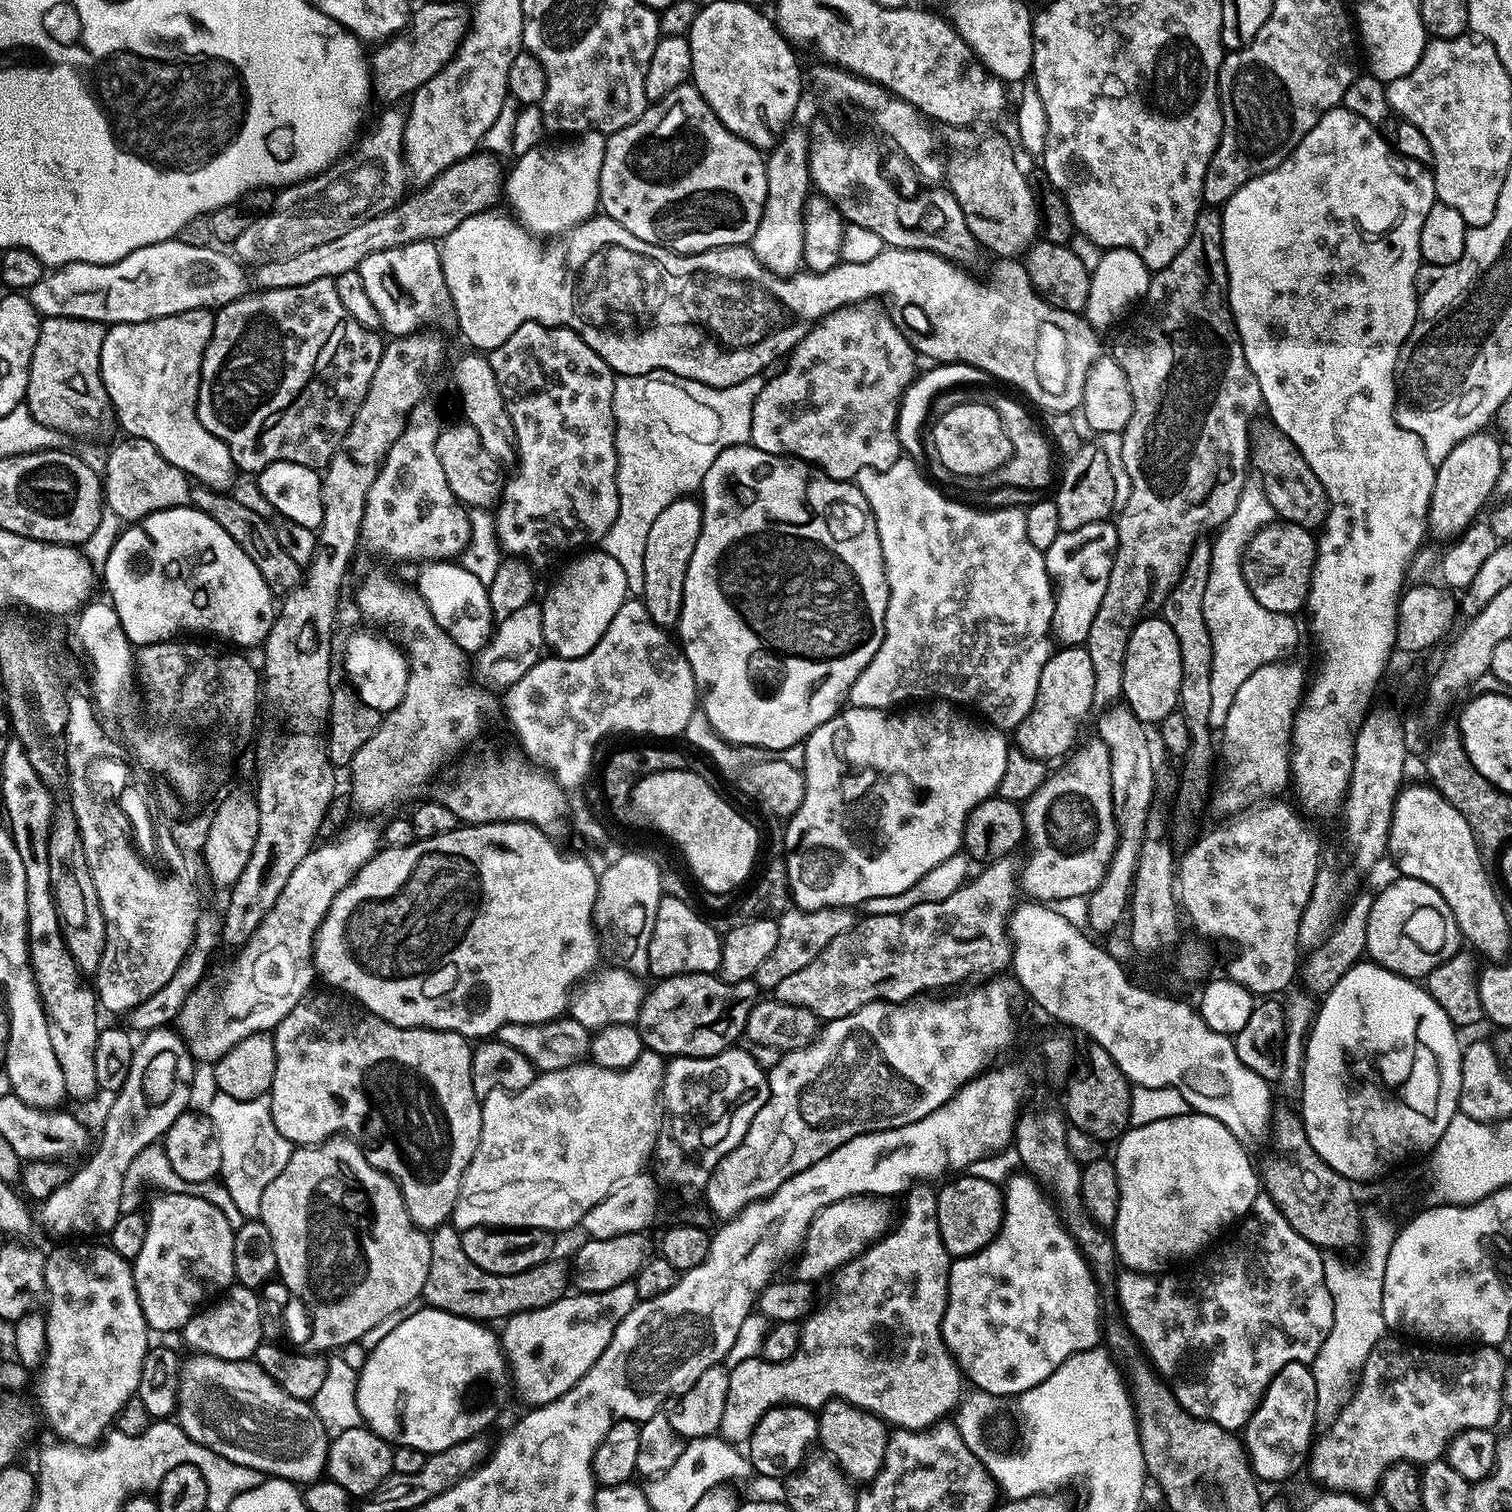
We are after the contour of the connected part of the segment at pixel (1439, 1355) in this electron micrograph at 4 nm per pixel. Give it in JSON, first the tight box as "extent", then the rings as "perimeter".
{"extent":[1310,1338,1506,1494],"perimeter":[[[1385,1338],[1377,1342],[1374,1350],[1370,1350],[1370,1358],[1366,1358],[1364,1369],[1360,1372],[1359,1383],[1356,1385],[1352,1400],[1349,1401],[1344,1408],[1341,1409],[1340,1415],[1325,1431],[1324,1437],[1317,1439],[1314,1444],[1314,1451],[1310,1456],[1310,1468],[1312,1464],[1312,1476],[1328,1490],[1338,1492],[1351,1492],[1353,1494],[1368,1494],[1368,1492],[1377,1487],[1380,1483],[1380,1475],[1386,1471],[1392,1464],[1397,1464],[1400,1460],[1409,1460],[1412,1464],[1423,1466],[1429,1464],[1432,1460],[1441,1459],[1445,1455],[1448,1447],[1448,1441],[1453,1436],[1457,1436],[1462,1430],[1470,1430],[1471,1428],[1486,1428],[1489,1430],[1495,1429],[1497,1426],[1496,1419],[1500,1416],[1500,1408],[1502,1409],[1503,1394],[1503,1378],[1506,1365],[1505,1358],[1499,1356],[1497,1349],[1492,1346],[1477,1347],[1477,1352],[1460,1352],[1464,1350],[1452,1350],[1456,1352],[1444,1352],[1448,1350],[1429,1350],[1424,1346],[1416,1346],[1420,1348],[1411,1348],[1403,1339],[1391,1340]]]}

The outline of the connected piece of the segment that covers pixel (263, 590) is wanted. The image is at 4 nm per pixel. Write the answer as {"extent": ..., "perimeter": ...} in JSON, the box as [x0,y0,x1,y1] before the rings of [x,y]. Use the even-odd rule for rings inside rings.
{"extent":[102,506,278,650],"perimeter":[[[191,506],[158,510],[144,520],[129,523],[114,542],[114,550],[110,550],[110,558],[106,558],[102,572],[104,572],[104,584],[108,587],[109,598],[107,597],[107,599],[110,601],[110,607],[116,612],[116,622],[122,626],[126,638],[134,646],[161,644],[164,640],[179,637],[181,635],[179,632],[213,632],[214,635],[229,640],[232,643],[229,645],[249,650],[248,648],[254,647],[255,644],[256,647],[263,645],[264,639],[270,634],[272,623],[276,621],[278,604],[275,599],[272,601],[274,589],[271,584],[266,582],[266,578],[262,578],[262,574],[258,574],[258,566],[254,566],[254,562],[250,562],[250,558],[246,558],[246,550],[242,550],[242,546],[238,546],[238,542],[234,542],[234,538],[230,538],[230,534],[226,534],[226,530],[222,530],[222,526],[218,526],[218,522],[214,522],[214,518],[202,514],[202,510]]]}

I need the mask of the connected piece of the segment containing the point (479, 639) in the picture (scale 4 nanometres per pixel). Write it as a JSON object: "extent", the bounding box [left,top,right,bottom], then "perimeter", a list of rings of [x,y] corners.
{"extent":[414,560,494,654],"perimeter":[[[429,560],[419,565],[420,573],[416,576],[414,589],[417,595],[424,600],[438,626],[447,636],[455,642],[460,651],[465,654],[479,653],[480,649],[488,643],[494,632],[494,617],[490,610],[488,598],[488,585],[478,582],[470,570],[466,570],[459,562],[449,562],[448,560]]]}

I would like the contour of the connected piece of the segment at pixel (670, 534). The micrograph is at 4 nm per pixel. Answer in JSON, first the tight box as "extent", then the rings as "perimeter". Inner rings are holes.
{"extent":[642,498,704,630],"perimeter":[[[681,498],[670,502],[654,526],[650,526],[650,534],[646,539],[646,556],[642,562],[644,571],[644,591],[642,599],[650,618],[660,628],[672,630],[679,625],[684,601],[684,583],[686,570],[690,562],[690,554],[694,554],[694,546],[698,542],[698,534],[704,517],[703,507],[692,498]]]}

